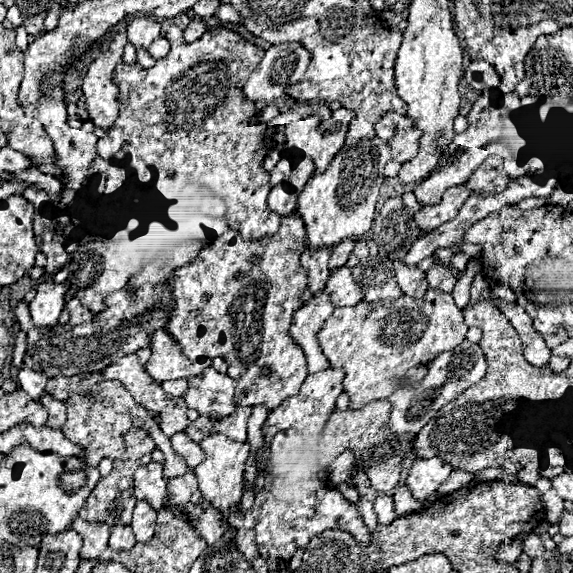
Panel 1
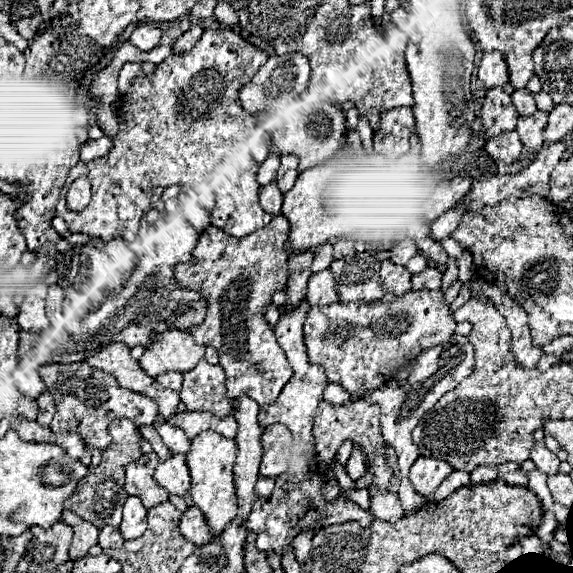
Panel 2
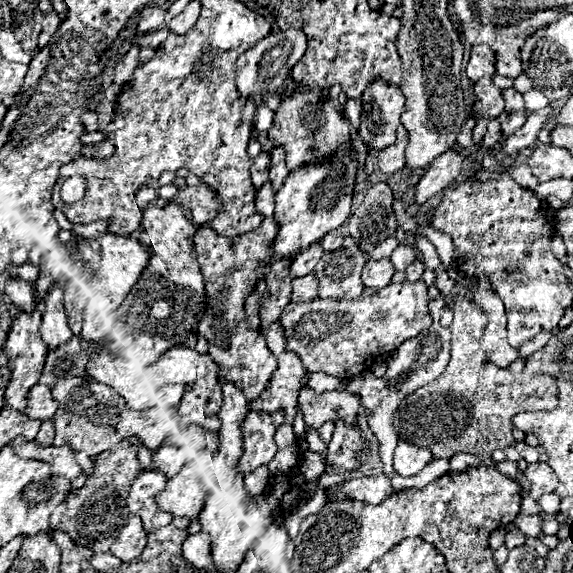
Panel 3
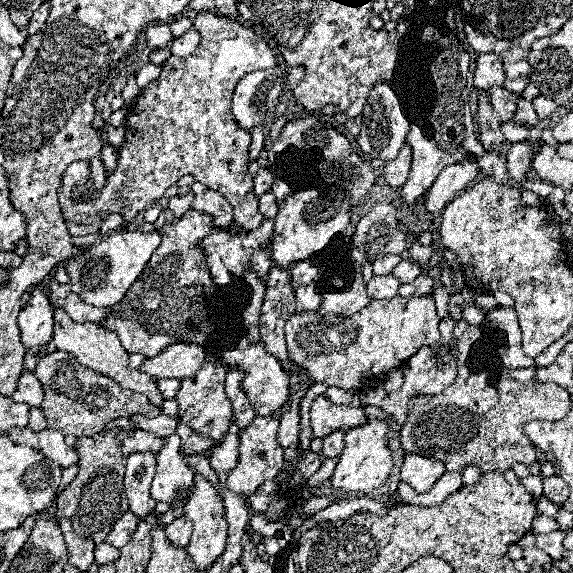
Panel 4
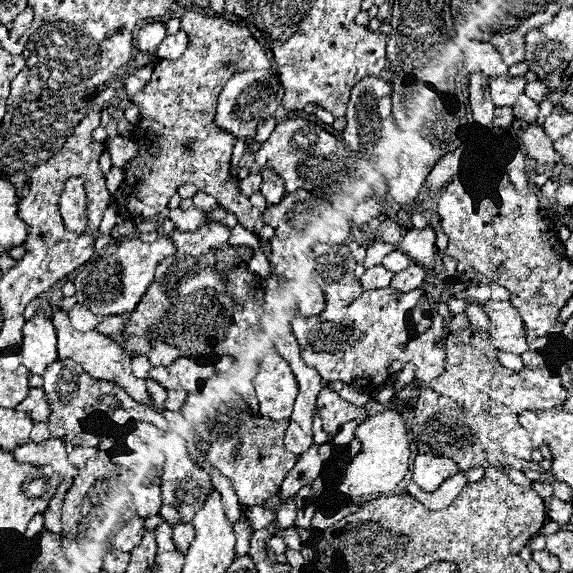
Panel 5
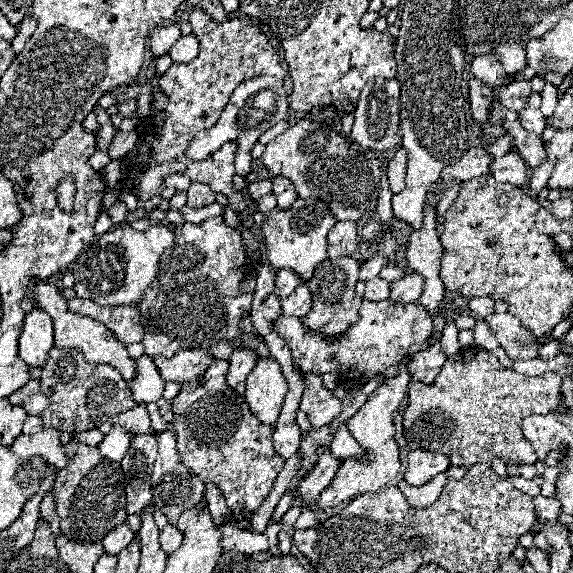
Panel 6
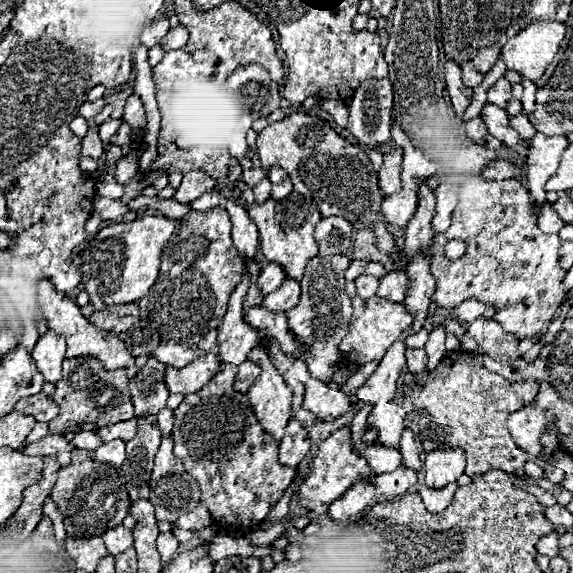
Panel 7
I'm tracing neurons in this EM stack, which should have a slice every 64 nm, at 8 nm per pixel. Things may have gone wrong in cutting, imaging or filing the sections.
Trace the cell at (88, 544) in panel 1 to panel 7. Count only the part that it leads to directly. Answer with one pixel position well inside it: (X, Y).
(86, 552)

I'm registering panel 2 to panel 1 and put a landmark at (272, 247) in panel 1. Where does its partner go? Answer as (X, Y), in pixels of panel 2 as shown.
(261, 242)

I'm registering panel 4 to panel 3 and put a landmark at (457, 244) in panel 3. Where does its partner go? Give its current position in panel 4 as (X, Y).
(470, 258)

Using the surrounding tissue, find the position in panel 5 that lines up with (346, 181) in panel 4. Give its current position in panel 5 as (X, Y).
(336, 180)

